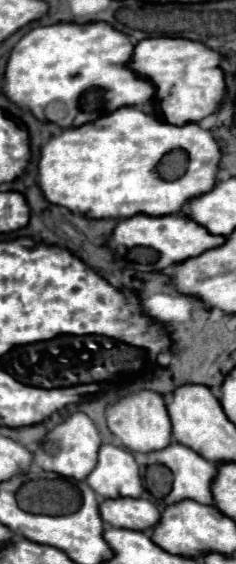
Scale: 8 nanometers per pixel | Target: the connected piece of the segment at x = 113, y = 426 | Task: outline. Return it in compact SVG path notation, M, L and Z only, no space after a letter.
M138 391L122 397L120 401L116 401L106 409L106 419L108 419L110 431L122 441L122 445L126 445L126 449L134 453L160 451L168 447L172 441L172 423L168 419L164 397L154 391Z

